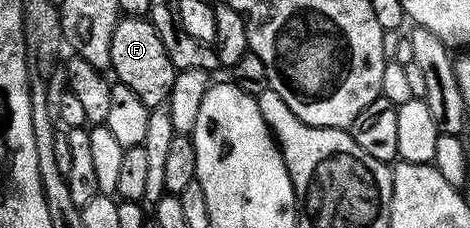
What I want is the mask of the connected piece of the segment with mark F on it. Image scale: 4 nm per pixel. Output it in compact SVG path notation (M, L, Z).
M123 16L117 28L113 28L110 73L115 74L121 84L127 85L142 103L153 107L166 103L177 71L173 60L169 60L169 52L165 52L165 44L161 44L161 36L157 36L157 28L153 28L150 20L143 16Z

